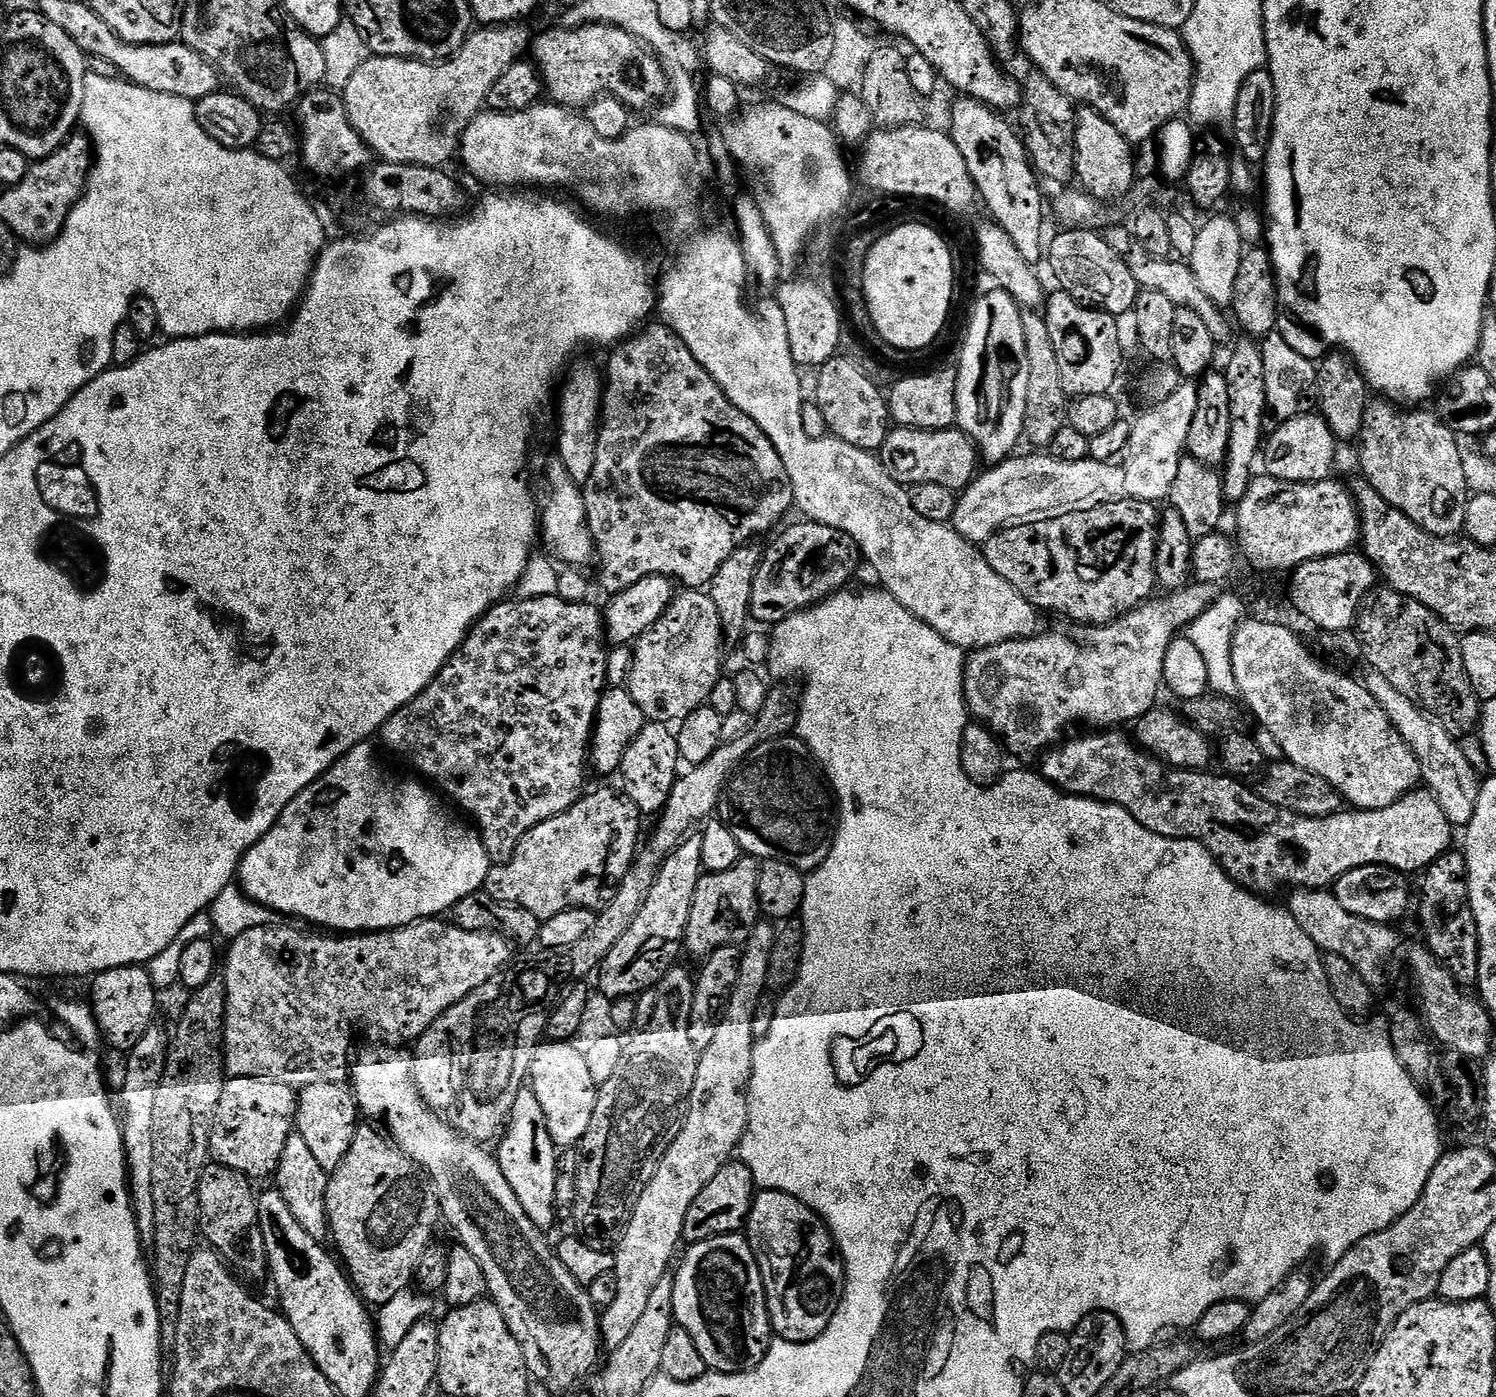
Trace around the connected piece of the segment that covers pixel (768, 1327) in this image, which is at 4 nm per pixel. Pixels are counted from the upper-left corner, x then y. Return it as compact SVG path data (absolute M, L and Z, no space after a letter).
M733 1234L731 1236L715 1236L709 1240L703 1240L697 1244L691 1245L687 1249L688 1253L679 1261L678 1267L675 1269L676 1281L673 1282L672 1288L677 1292L676 1296L676 1316L679 1327L685 1328L690 1334L690 1338L694 1338L694 1346L698 1346L698 1354L702 1354L702 1358L707 1362L709 1369L716 1372L727 1372L729 1374L734 1372L751 1372L752 1369L757 1368L763 1360L768 1357L768 1350L772 1347L774 1333L772 1330L772 1319L768 1313L768 1290L766 1287L766 1276L762 1271L762 1264L756 1261L758 1256L757 1249L753 1248L751 1243L743 1235Z

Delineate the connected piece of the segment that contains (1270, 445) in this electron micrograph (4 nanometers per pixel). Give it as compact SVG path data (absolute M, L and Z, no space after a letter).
M1309 414L1290 418L1290 422L1279 425L1276 433L1267 437L1262 448L1262 468L1267 475L1276 480L1285 480L1295 484L1313 484L1327 480L1333 475L1332 467L1336 464L1336 435L1326 426L1323 416Z

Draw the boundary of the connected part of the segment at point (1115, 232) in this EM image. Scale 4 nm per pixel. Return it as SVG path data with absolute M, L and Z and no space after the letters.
M1124 228L1103 229L1102 235L1106 243L1124 259L1126 266L1130 266L1130 274L1134 274L1134 282L1138 282L1140 289L1145 292L1157 292L1165 298L1170 298L1177 308L1194 310L1194 314L1198 314L1198 318L1202 318L1203 324L1210 329L1210 334L1217 346L1233 343L1234 324L1229 313L1210 300L1209 295L1202 290L1201 283L1198 282L1188 262L1179 258L1155 260L1142 245L1137 244L1135 235L1129 229L1128 232Z

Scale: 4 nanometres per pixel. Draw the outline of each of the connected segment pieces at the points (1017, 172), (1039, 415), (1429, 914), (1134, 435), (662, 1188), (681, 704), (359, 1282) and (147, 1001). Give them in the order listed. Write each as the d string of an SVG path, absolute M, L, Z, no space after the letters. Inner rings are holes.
M956 98L952 104L952 128L950 135L954 146L962 150L962 158L966 158L966 166L970 170L970 178L976 184L976 190L979 199L984 200L988 207L988 212L993 221L1000 225L1010 238L1014 238L1014 246L1018 246L1022 258L1030 265L1039 265L1042 260L1042 244L1040 248L1040 239L1044 236L1044 196L1040 193L1041 181L1038 179L1038 173L1032 166L1028 158L1028 151L1024 149L1023 139L1003 120L999 111L993 110L987 104L978 102L971 98Z
M1022 315L1022 330L1026 334L1026 366L1030 370L1030 382L1026 386L1026 422L1024 423L1024 440L1032 443L1036 450L1047 449L1068 422L1070 397L1062 386L1062 370L1058 370L1058 354L1054 354L1054 342L1050 342L1050 330L1043 315Z
M1463 851L1443 852L1422 873L1420 884L1420 928L1424 931L1423 943L1437 960L1462 986L1475 985L1478 981L1480 939L1470 906L1468 871Z
M1181 382L1170 398L1147 410L1149 412L1135 418L1129 441L1119 457L1111 462L1089 458L1068 462L1049 454L1013 454L989 467L989 472L981 471L959 493L950 527L971 544L982 546L1003 528L1046 522L1071 512L1116 504L1119 500L1167 501L1170 486L1174 486L1174 478L1178 478L1180 459L1186 454L1194 410L1198 410L1196 384Z
M702 1052L699 1053L699 1058L698 1074L692 1097L688 1099L688 1113L684 1116L682 1130L678 1138L674 1138L670 1150L666 1150L658 1166L658 1174L654 1174L654 1178L650 1178L650 1186L642 1190L642 1198L638 1206L634 1206L634 1214L630 1218L628 1229L624 1231L624 1235L614 1248L616 1297L608 1309L603 1309L600 1317L602 1344L608 1350L619 1350L623 1344L629 1343L637 1335L636 1327L643 1322L656 1287L663 1282L668 1267L670 1272L677 1259L676 1247L681 1247L686 1218L698 1194L702 1194L702 1190L706 1190L706 1182L710 1182L710 1178L714 1178L714 1174L718 1174L718 1170L722 1170L722 1166L733 1159L741 1140L744 1139L744 1131L748 1129L748 1093L740 1096L740 1092L736 1092L736 1080L740 1080L740 1068L744 1068L744 1056L705 1056Z
M684 590L677 595L673 600L672 605L666 610L666 614L662 614L662 618L655 626L652 627L645 636L640 637L634 645L634 651L636 653L632 656L632 673L628 676L626 681L626 687L628 693L634 698L634 702L638 702L638 706L642 710L645 721L656 721L660 724L671 725L671 720L675 722L684 721L688 715L696 708L701 708L709 703L709 696L715 688L715 684L722 677L722 671L720 671L720 644L724 640L724 628L720 625L720 619L718 618L718 609L714 607L714 602L709 598L707 591L704 590Z
M357 1127L354 1142L350 1150L346 1150L346 1158L342 1158L340 1165L331 1172L326 1186L331 1243L336 1243L335 1251L353 1285L358 1286L367 1303L374 1306L390 1302L390 1298L394 1298L413 1283L428 1245L433 1243L435 1236L432 1235L436 1232L436 1223L441 1223L442 1220L440 1198L436 1195L429 1177L422 1174L421 1169L395 1144L381 1136L372 1128ZM399 1192L400 1216L396 1213L396 1195Z
M133 966L106 970L95 977L91 984L90 1007L96 1015L96 1025L100 1027L101 1037L105 1041L108 1039L109 1046L117 1048L121 1054L129 1053L157 1019L155 1016L158 989L150 982L147 967Z

